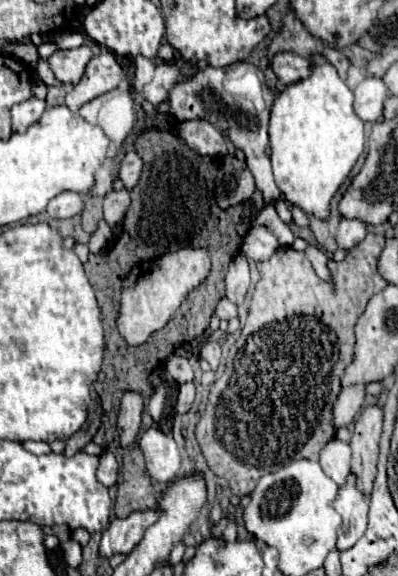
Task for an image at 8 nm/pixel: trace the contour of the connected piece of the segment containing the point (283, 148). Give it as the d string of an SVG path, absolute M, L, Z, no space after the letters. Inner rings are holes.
M328 60L312 62L312 74L284 86L270 112L270 160L286 200L318 218L328 218L330 200L364 152L364 122L354 114L352 90Z

